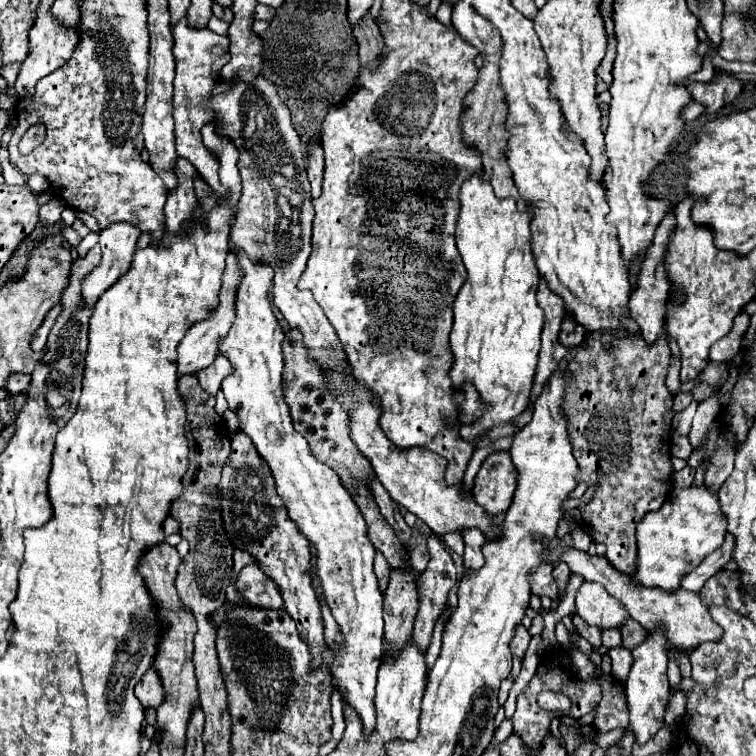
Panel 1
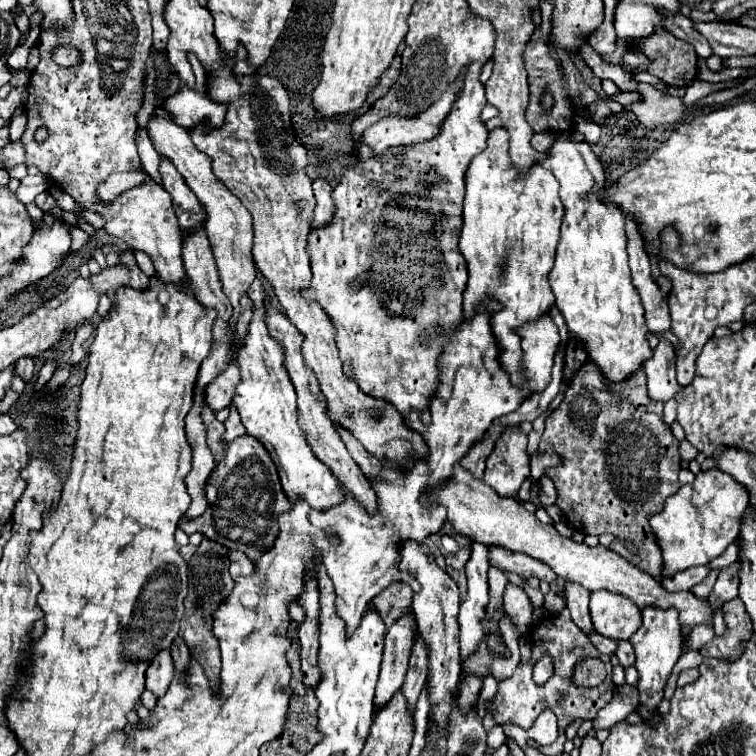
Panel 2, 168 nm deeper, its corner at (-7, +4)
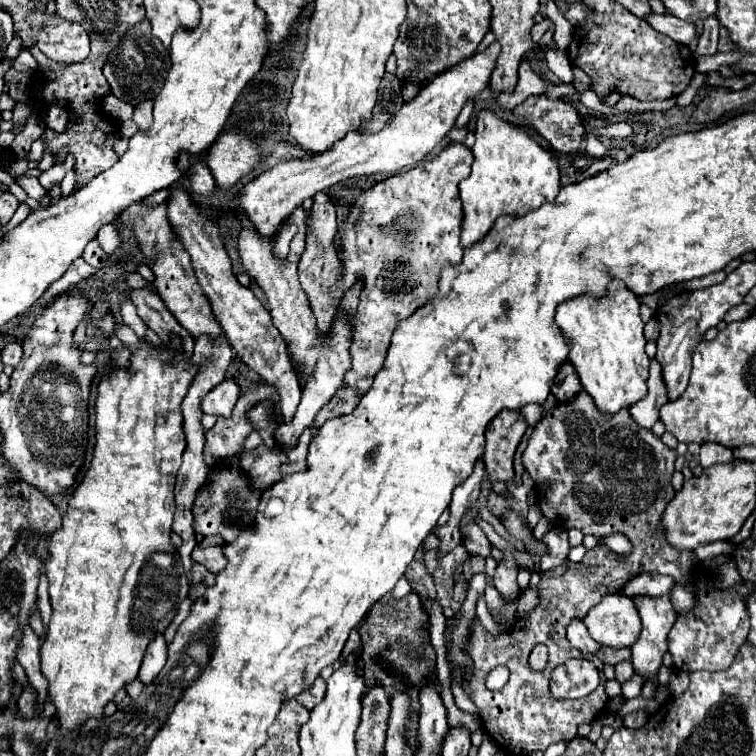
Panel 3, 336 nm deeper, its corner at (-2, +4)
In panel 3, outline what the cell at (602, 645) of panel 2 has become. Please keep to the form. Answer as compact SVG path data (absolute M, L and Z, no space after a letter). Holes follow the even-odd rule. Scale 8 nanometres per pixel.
M601 648L597 652L597 658L603 662L603 664L619 664L619 662L625 662L625 660L631 660L631 650L629 648L621 648L621 650L613 650L613 648Z

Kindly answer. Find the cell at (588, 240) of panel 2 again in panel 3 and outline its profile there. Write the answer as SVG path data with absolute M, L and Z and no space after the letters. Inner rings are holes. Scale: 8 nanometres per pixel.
M613 280L603 298L579 296L559 304L555 320L559 328L569 336L571 352L569 362L559 368L559 374L555 376L551 388L557 402L565 404L573 400L573 396L577 396L583 386L583 390L593 398L595 408L603 414L613 416L621 408L637 404L637 400L645 396L649 358L645 354L645 336L639 306L639 298L629 292L625 284L621 284L621 280Z

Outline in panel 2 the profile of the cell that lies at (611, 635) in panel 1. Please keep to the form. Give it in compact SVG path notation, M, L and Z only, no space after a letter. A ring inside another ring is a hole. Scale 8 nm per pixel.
M618 640L616 656L618 656L618 660L620 660L620 666L630 666L630 664L634 664L634 650L632 650L632 644L630 644L628 640Z

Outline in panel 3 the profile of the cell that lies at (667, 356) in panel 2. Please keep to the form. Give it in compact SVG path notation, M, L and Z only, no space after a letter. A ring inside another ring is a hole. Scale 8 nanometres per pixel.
M655 358L651 360L647 386L649 386L649 394L629 408L629 414L633 414L633 420L637 420L641 428L651 428L659 420L661 406L669 402L667 392L665 392L665 382L661 378L661 366Z

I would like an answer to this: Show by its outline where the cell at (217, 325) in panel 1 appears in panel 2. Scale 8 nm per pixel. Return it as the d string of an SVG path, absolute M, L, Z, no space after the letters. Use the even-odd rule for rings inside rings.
M156 118L154 122L148 124L148 136L156 152L174 162L174 166L184 176L186 184L190 184L192 192L198 196L206 212L204 228L212 244L212 254L214 254L214 260L220 272L224 294L226 298L230 298L230 304L234 308L234 320L230 320L230 332L234 332L236 336L236 322L238 322L238 316L242 314L240 296L248 292L250 284L254 282L258 274L254 268L254 258L252 258L252 216L250 212L246 212L244 204L234 194L230 194L228 188L212 174L212 160L194 148L188 132L182 126L176 126L174 122L168 122L164 118Z

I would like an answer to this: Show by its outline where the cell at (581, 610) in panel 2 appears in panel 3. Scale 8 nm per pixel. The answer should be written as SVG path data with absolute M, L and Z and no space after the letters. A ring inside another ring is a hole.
M573 620L569 624L569 628L567 628L567 640L571 642L571 646L581 650L583 654L597 654L597 650L601 648L601 644L597 644L589 636L589 632L587 632L587 628L585 628L585 624L581 620Z

